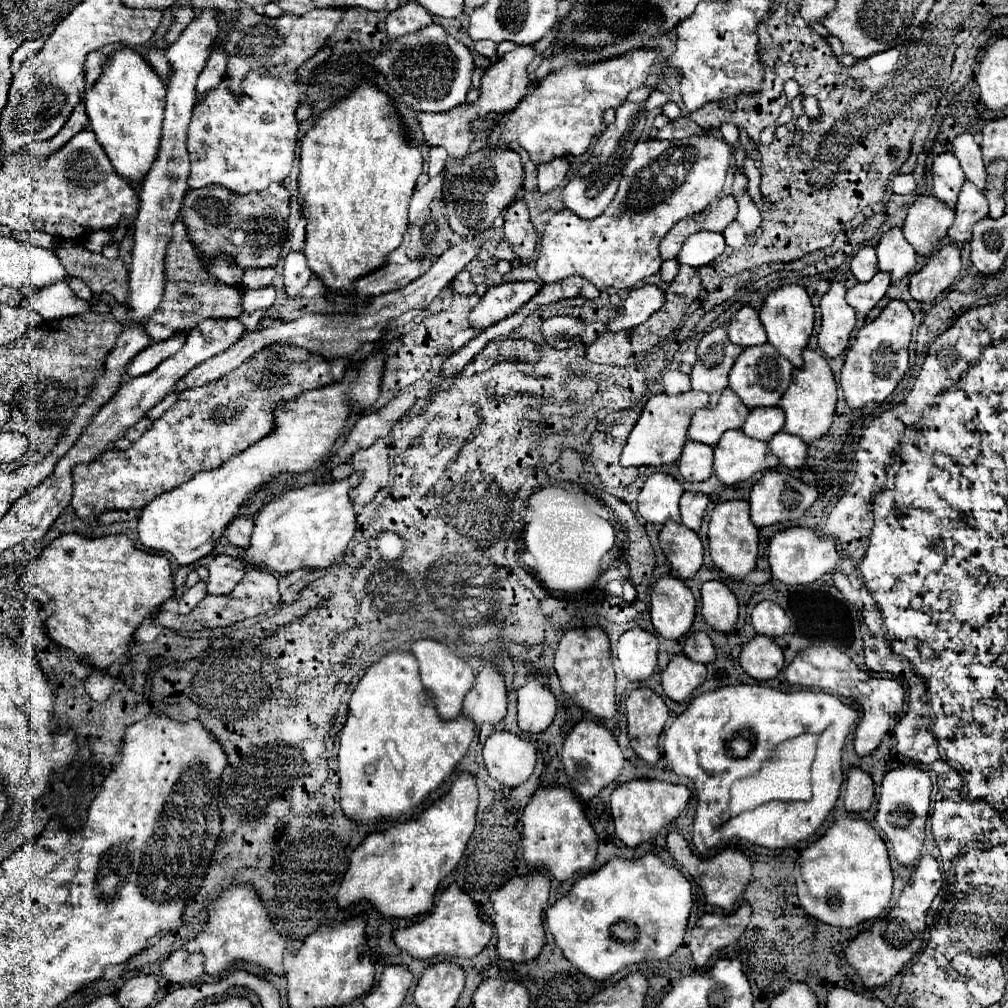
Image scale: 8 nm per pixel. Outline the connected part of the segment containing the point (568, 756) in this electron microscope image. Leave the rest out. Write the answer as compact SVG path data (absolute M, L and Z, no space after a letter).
M584 718L580 720L572 730L570 734L566 736L564 740L564 748L562 748L562 762L564 762L564 768L566 768L566 774L570 778L570 786L572 790L582 798L582 800L590 800L594 798L604 786L612 784L620 772L622 772L622 764L624 764L624 758L622 758L622 750L614 738L614 734L598 724L596 720L590 720L590 718Z

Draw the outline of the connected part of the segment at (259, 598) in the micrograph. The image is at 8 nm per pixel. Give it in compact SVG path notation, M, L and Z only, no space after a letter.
M250 570L244 574L244 578L238 582L238 586L226 594L226 596L206 596L190 614L182 616L182 614L172 614L166 610L160 610L154 616L154 624L160 624L164 628L170 630L180 630L180 632L194 632L194 630L202 630L202 628L216 628L216 626L232 626L236 622L242 622L244 618L252 618L258 614L268 612L270 608L274 608L280 600L278 594L278 580L266 572L266 570Z

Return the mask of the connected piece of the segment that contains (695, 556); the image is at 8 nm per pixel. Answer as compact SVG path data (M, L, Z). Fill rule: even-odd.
M668 520L660 528L658 538L668 562L682 578L690 578L694 576L694 572L700 570L704 560L704 548L696 532L692 532L684 524Z

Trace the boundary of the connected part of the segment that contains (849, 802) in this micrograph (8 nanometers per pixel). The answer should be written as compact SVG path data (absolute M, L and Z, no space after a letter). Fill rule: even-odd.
M854 766L846 774L846 794L844 794L844 806L850 814L862 814L866 812L874 802L874 784L870 774L866 774L862 768Z

